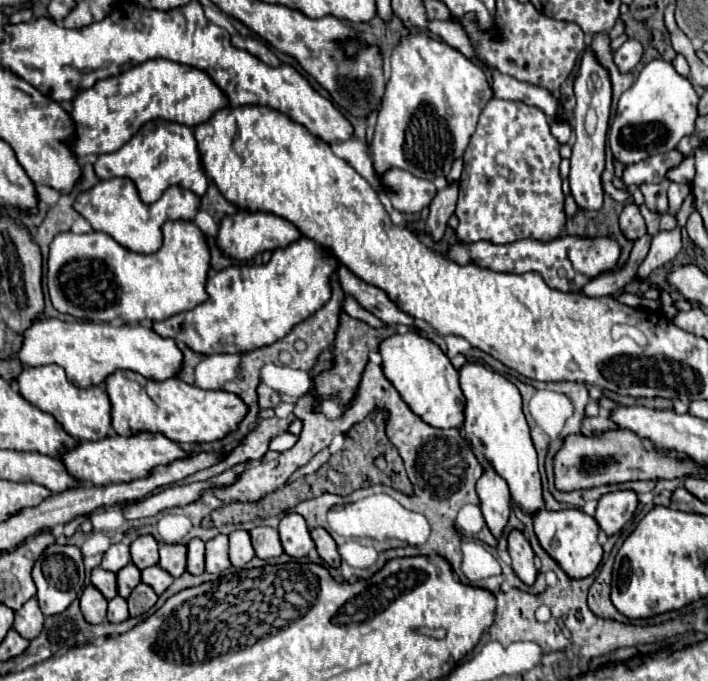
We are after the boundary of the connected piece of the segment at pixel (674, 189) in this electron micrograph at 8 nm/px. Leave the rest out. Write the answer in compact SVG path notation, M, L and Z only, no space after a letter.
M670 182L667 190L667 196L669 202L669 212L671 212L671 214L677 214L677 210L681 208L681 204L683 204L683 200L687 198L687 194L689 194L689 192L690 187L688 184Z

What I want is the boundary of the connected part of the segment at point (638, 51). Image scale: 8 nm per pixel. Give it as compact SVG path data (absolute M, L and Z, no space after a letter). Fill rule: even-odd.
M629 38L619 50L615 50L613 60L615 60L619 72L621 72L621 74L627 74L627 72L631 72L631 70L639 64L641 56L643 56L643 46L641 46L641 42Z

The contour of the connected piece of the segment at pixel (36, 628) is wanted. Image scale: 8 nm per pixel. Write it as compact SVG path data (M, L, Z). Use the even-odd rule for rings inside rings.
M31 598L29 602L23 604L21 610L15 612L15 624L13 628L27 640L33 640L39 636L39 632L43 630L43 622L45 622L45 616L41 614L39 606L37 606L37 600Z

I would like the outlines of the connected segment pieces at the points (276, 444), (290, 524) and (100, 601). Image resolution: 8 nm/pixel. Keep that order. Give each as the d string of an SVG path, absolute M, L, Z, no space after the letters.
M285 432L285 434L279 434L279 436L271 438L271 442L269 442L269 450L283 452L283 450L289 450L295 442L297 442L297 436L293 436L293 434Z
M285 514L279 524L279 536L283 550L293 558L303 558L309 554L311 548L315 548L315 542L311 540L309 528L299 514Z
M93 584L83 590L81 612L89 624L101 624L107 616L107 600Z

